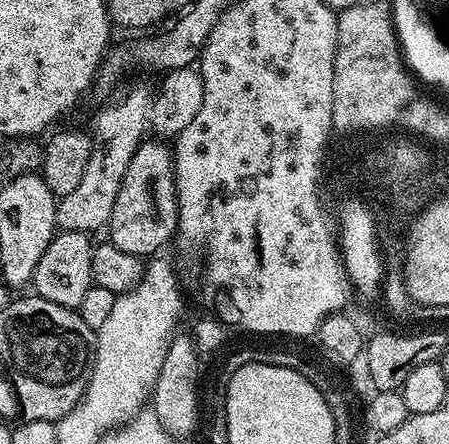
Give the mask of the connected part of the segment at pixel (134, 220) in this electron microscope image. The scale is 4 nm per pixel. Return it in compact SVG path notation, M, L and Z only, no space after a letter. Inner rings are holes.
M145 140L137 152L129 160L129 168L125 172L125 180L121 180L121 188L117 192L117 200L113 200L113 212L109 223L109 241L121 252L129 252L142 258L156 255L178 231L179 202L176 200L176 184L174 155L172 149L159 140Z

